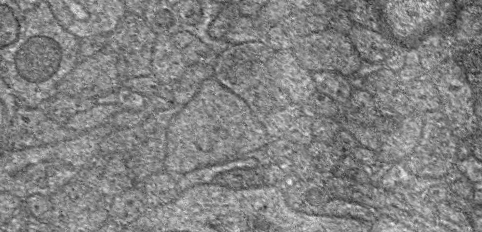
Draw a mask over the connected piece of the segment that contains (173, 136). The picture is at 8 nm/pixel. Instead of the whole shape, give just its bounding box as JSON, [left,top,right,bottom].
[164,77,270,176]

